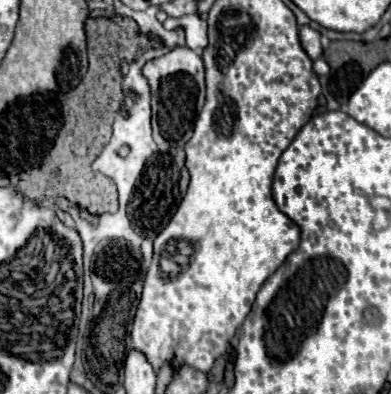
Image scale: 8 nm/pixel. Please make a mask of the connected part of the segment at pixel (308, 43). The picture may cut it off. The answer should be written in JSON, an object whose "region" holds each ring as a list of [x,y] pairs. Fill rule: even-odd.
{"region":[[[308,25],[300,27],[300,43],[304,47],[304,51],[308,53],[308,57],[314,61],[322,55],[322,47],[320,47],[320,33],[310,29]]]}

